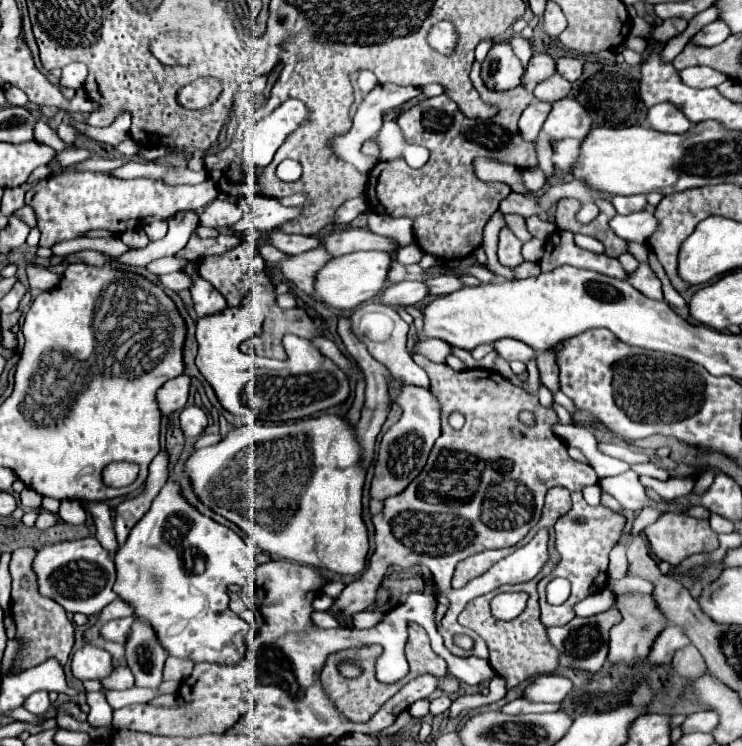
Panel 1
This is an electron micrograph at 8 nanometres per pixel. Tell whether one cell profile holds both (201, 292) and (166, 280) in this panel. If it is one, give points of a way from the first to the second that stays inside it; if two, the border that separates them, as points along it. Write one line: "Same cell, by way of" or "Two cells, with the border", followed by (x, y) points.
Two cells, with the border (183, 270), (185, 273), (191, 275), (193, 279), (193, 287), (191, 287), (190, 291)

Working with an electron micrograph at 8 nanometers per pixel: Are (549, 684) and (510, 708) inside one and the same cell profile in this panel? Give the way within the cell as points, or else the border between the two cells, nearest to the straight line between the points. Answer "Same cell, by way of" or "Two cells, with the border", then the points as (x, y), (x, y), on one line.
Two cells, with the border (523, 695), (526, 698), (529, 698), (532, 702), (560, 703)

